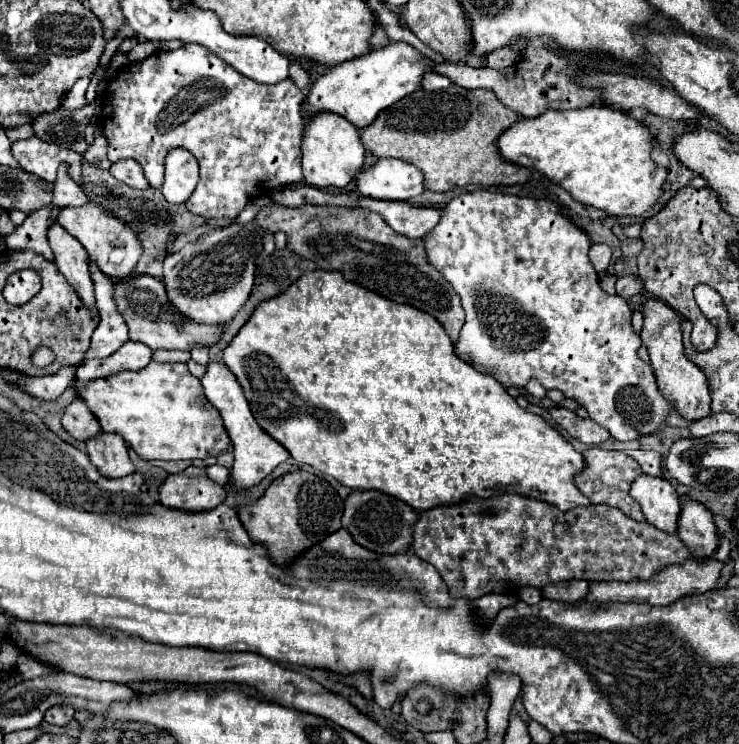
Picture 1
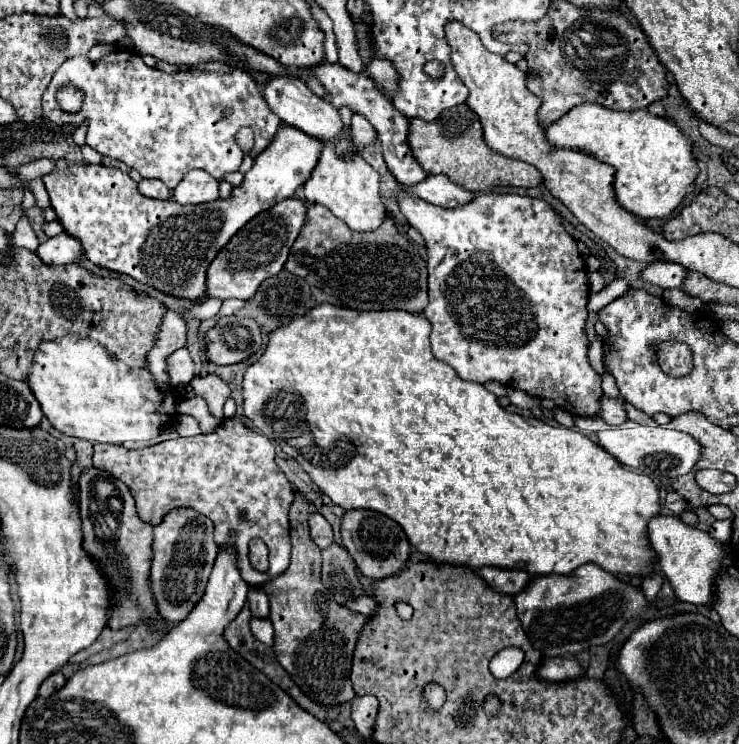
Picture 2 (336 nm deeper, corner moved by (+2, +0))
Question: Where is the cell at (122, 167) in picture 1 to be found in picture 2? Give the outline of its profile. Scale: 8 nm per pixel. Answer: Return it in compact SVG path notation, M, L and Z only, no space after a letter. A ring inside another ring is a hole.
M142 178L138 182L138 192L144 194L144 196L148 196L148 198L158 198L158 200L170 198L170 190L164 186L164 182L150 180L150 178Z

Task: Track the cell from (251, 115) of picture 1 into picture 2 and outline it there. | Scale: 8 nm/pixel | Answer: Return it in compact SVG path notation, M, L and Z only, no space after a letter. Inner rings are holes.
M116 50L110 56L100 58L96 62L88 60L88 56L76 56L66 60L54 74L50 86L44 92L42 102L44 118L60 126L62 124L80 126L84 120L88 120L90 122L86 134L88 146L92 146L96 152L104 156L116 158L126 166L138 170L142 178L160 178L170 190L176 188L184 174L194 168L206 170L216 180L224 180L226 174L236 172L242 164L244 154L234 140L236 132L242 126L250 126L254 130L254 148L250 156L256 158L260 152L268 148L268 144L272 142L282 124L282 120L278 120L278 116L274 116L270 108L266 108L266 102L258 92L258 84L252 80L252 76L248 76L248 72L240 68L212 60L190 66L188 70L166 74L158 68L146 66L144 60L132 50ZM66 84L78 88L84 94L82 108L74 114L62 110L56 100L56 92Z

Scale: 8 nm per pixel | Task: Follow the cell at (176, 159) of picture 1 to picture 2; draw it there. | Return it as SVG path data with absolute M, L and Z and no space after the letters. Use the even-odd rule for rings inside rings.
M190 170L174 188L172 196L180 204L202 204L218 200L218 180L214 180L206 170Z

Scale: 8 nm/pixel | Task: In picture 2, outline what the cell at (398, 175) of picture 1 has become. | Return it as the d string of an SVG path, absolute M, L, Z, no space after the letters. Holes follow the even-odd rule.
M430 174L422 182L418 182L414 186L406 186L404 190L408 194L420 196L422 200L442 206L442 208L456 208L456 206L466 204L468 200L474 200L472 192L456 186L444 174L436 174L436 176Z

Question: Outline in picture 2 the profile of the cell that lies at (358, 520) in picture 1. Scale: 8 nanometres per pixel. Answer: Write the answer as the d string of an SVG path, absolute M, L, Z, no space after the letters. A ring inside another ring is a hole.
M346 510L342 516L342 544L354 556L358 570L368 578L388 578L398 574L410 556L410 542L400 524L374 510Z

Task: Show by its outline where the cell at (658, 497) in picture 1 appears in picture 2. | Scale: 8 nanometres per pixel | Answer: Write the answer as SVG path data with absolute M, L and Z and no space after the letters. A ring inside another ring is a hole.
M658 514L648 522L648 540L658 556L658 566L668 578L674 594L690 604L710 604L716 574L722 568L722 544L708 532L684 524L678 516Z

